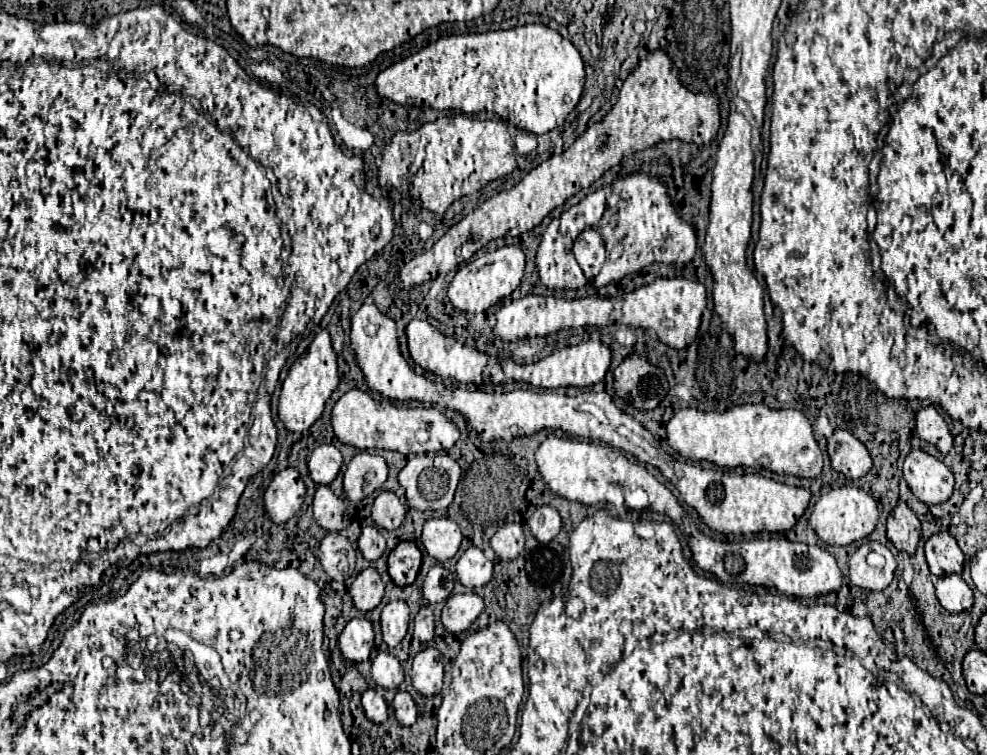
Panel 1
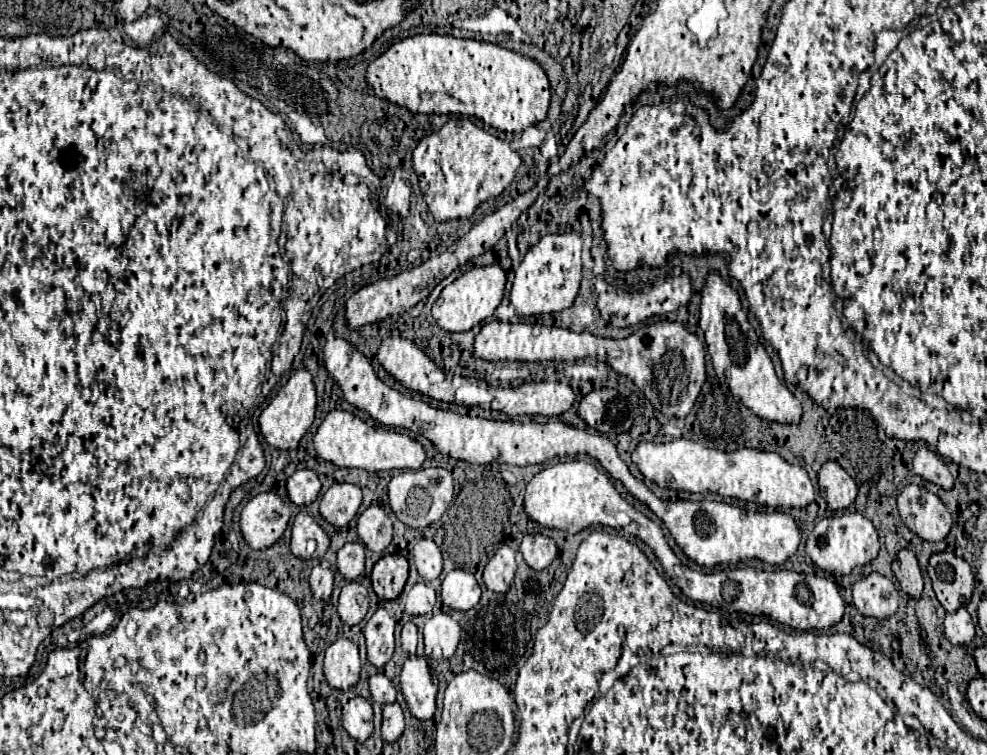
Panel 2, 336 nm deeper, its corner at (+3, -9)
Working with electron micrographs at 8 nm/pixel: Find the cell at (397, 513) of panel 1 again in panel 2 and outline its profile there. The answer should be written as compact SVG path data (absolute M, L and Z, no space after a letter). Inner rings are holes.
M370 505L358 517L358 537L370 551L384 551L392 541L392 521L380 505Z

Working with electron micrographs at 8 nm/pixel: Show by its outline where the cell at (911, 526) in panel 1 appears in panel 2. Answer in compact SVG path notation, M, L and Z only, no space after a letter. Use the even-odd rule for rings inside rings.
M904 549L898 553L896 561L892 563L892 571L900 583L900 589L910 597L920 599L920 595L922 595L922 573L918 567L916 555L910 549Z

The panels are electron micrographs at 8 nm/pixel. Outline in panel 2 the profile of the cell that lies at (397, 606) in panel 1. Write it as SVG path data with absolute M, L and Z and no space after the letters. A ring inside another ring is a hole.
M378 609L364 627L368 661L374 667L382 667L390 661L394 653L394 619L386 609Z

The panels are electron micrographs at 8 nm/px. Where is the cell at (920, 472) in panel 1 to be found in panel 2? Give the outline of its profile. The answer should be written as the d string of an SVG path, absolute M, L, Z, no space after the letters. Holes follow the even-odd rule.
M908 485L898 495L898 513L914 535L930 543L946 539L952 527L952 515L946 505L918 485Z

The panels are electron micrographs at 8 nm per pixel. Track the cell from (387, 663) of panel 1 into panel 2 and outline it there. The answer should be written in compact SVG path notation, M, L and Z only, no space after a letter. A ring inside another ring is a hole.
M376 673L370 677L370 693L372 693L372 701L380 705L388 705L396 701L396 689L392 681L382 673Z

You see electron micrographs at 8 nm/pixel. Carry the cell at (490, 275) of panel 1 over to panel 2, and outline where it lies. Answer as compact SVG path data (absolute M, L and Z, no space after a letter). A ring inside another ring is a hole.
M488 265L466 271L462 277L446 285L440 297L436 299L436 303L432 305L432 317L436 325L450 333L470 331L472 327L480 325L484 319L494 315L494 309L500 305L504 297L504 285L506 285L506 273L502 271L500 265Z

